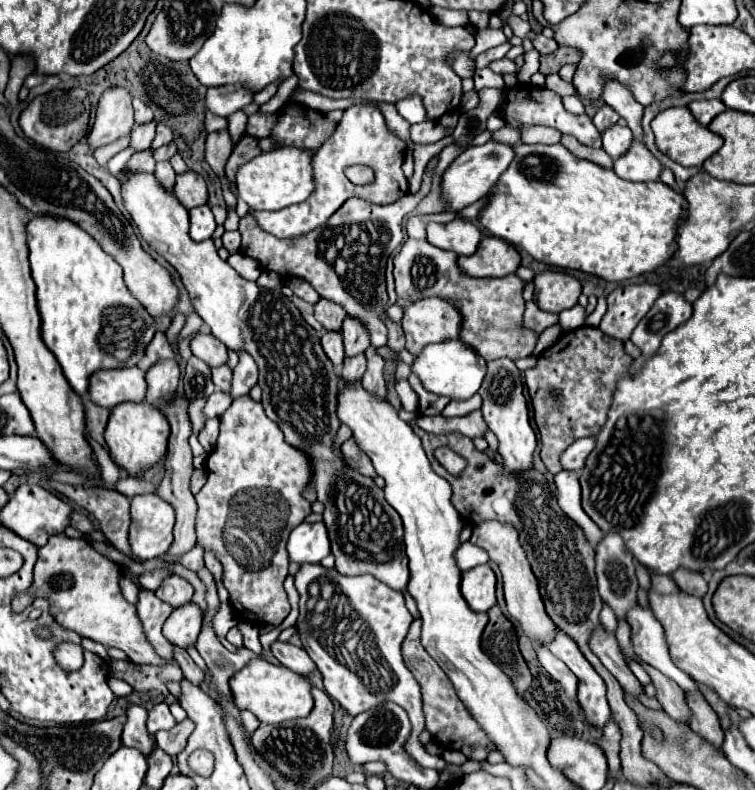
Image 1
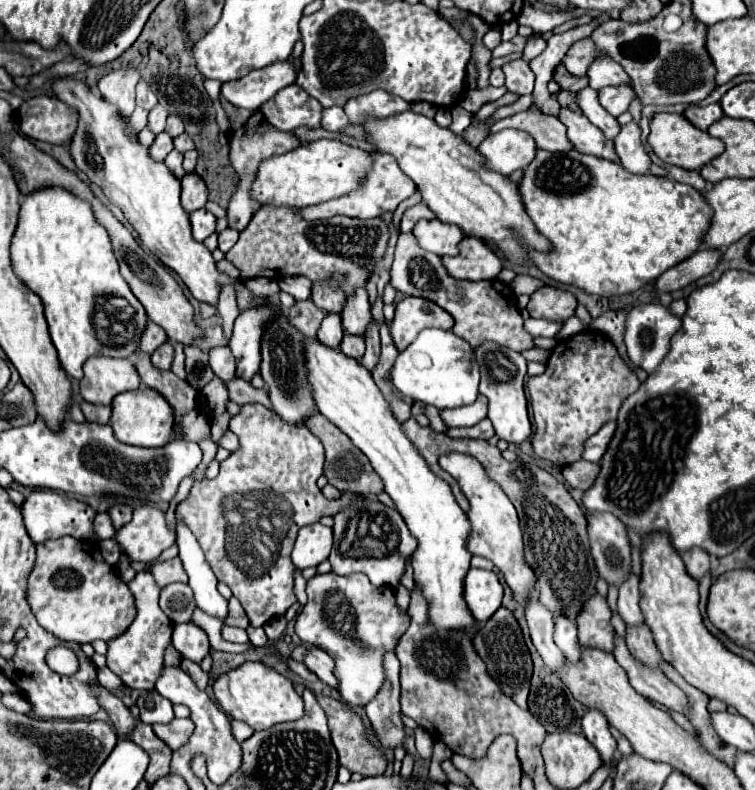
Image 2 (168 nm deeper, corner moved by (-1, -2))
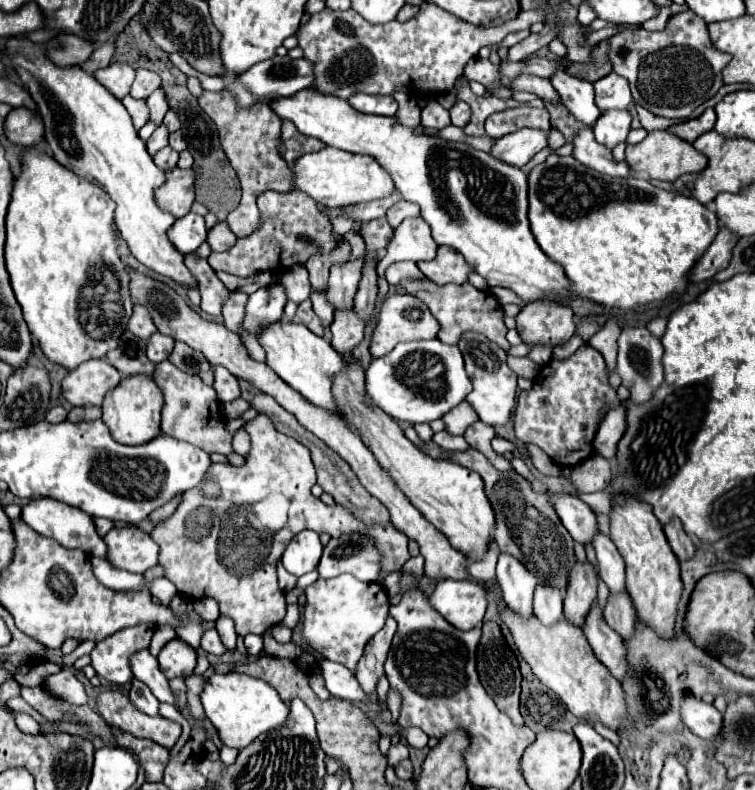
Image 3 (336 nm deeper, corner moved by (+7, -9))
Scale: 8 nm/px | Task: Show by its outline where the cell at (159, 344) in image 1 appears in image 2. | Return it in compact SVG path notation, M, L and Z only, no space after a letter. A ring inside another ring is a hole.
M149 322L147 324L147 330L143 332L143 338L141 338L141 352L145 354L153 354L161 344L167 342L167 334L161 326L157 326L155 322Z

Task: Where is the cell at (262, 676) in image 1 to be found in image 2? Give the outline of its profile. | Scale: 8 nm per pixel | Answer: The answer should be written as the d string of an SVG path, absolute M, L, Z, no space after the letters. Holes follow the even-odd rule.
M245 662L239 668L221 674L213 684L213 694L219 706L235 720L243 720L255 730L271 728L279 722L289 722L305 716L303 698L297 694L293 682L263 662Z

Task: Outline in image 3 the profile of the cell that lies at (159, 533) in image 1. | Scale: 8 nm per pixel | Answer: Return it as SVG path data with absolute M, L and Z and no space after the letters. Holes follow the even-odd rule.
M111 529L103 539L107 543L107 559L115 569L141 575L151 565L157 565L159 547L141 529Z

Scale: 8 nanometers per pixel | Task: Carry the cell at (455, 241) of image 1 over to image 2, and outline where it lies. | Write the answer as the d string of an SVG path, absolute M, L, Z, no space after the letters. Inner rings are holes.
M419 220L413 228L413 234L423 250L439 256L457 256L459 242L465 238L465 234L457 230L457 226L445 224L441 220Z

